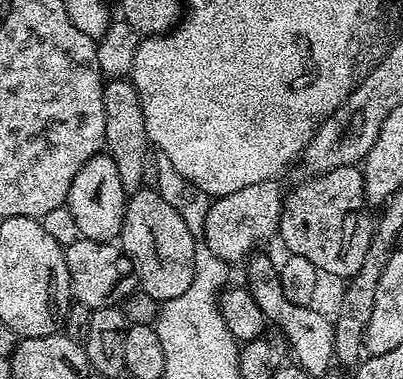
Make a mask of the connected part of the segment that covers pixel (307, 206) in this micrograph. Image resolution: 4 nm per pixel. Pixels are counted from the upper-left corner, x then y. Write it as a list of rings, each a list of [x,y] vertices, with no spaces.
[[[353,166],[304,179],[308,180],[285,195],[278,240],[289,248],[291,255],[312,262],[325,277],[351,278],[366,262],[374,227],[374,216],[368,213],[370,205],[364,197],[364,173]]]

